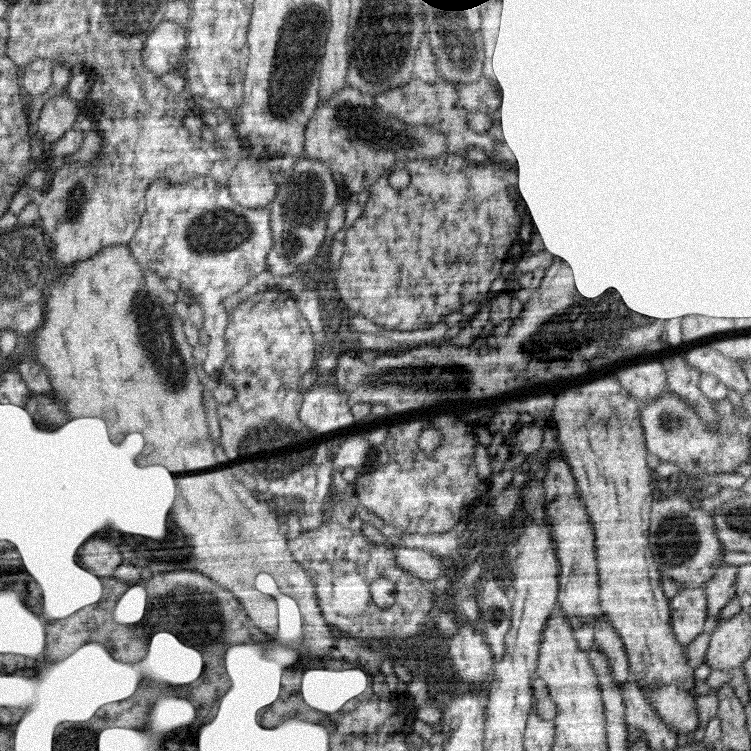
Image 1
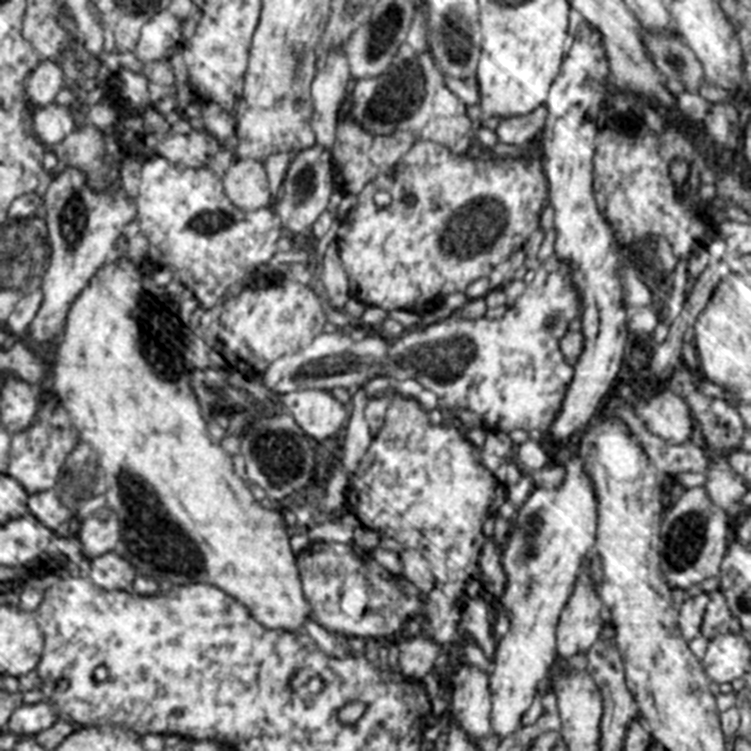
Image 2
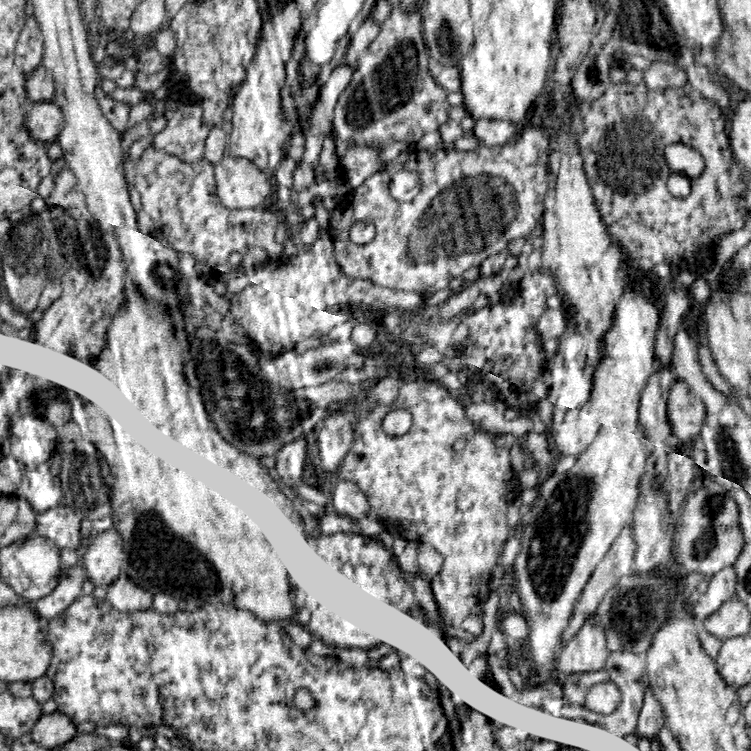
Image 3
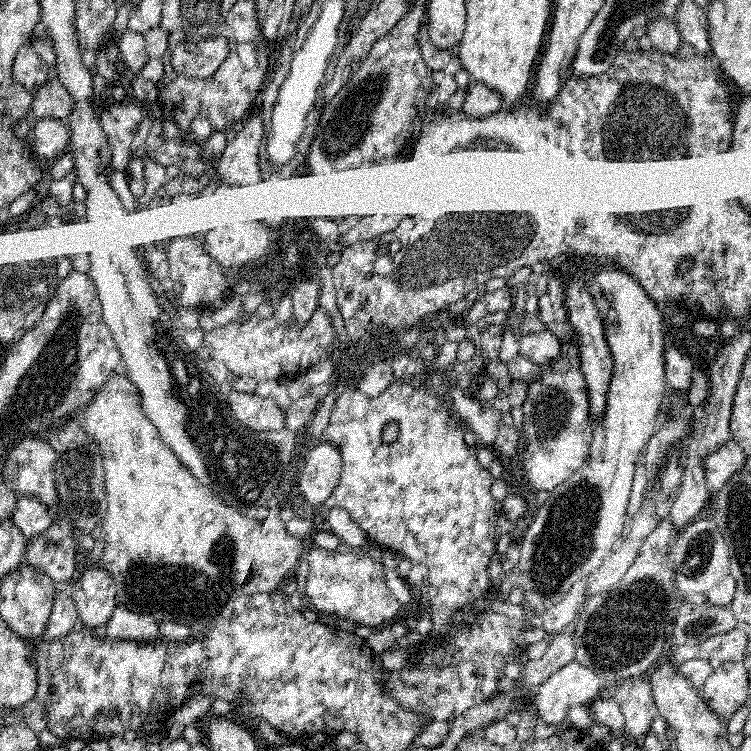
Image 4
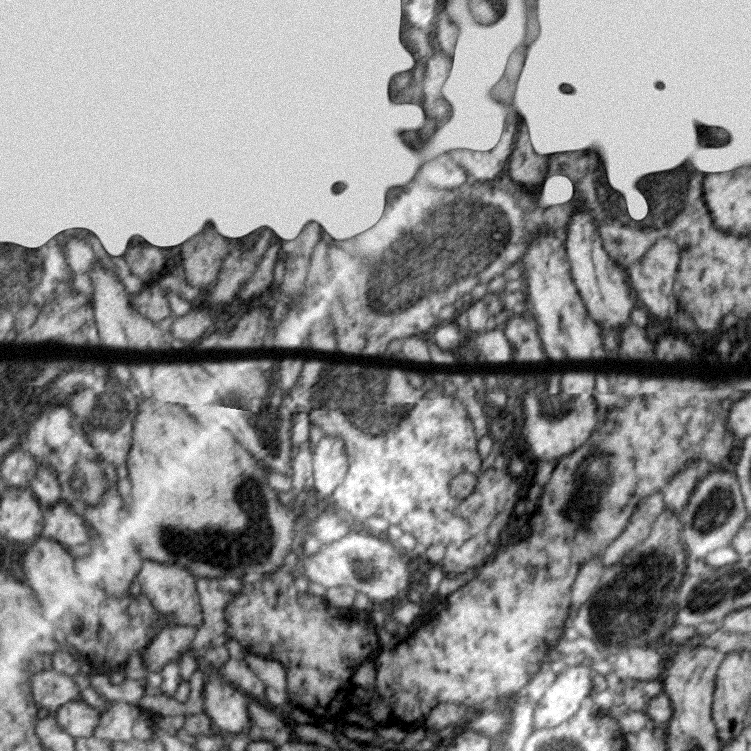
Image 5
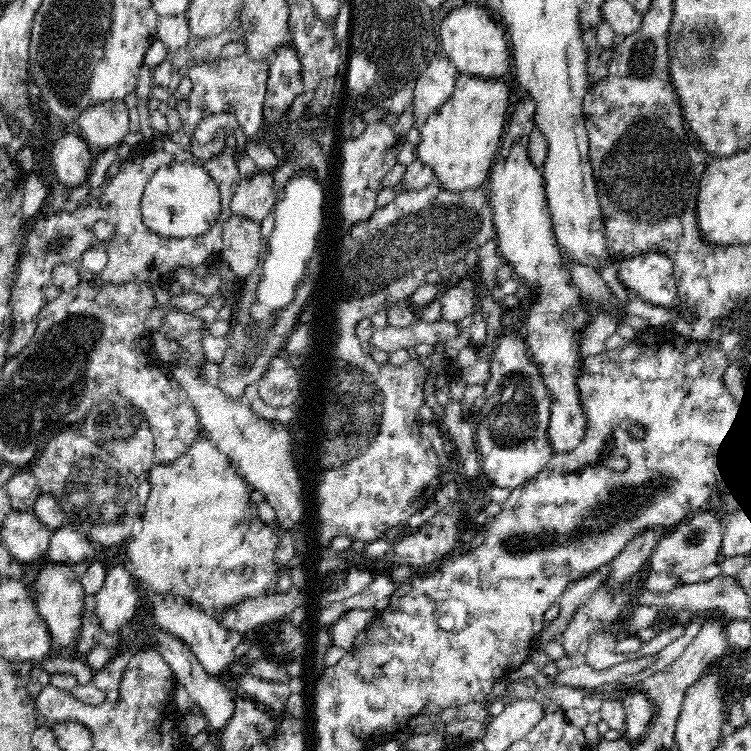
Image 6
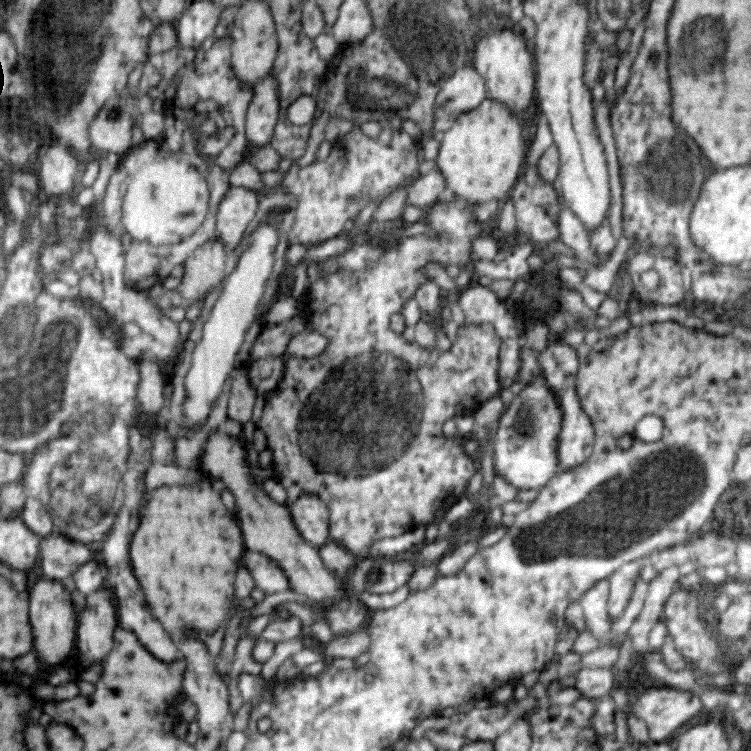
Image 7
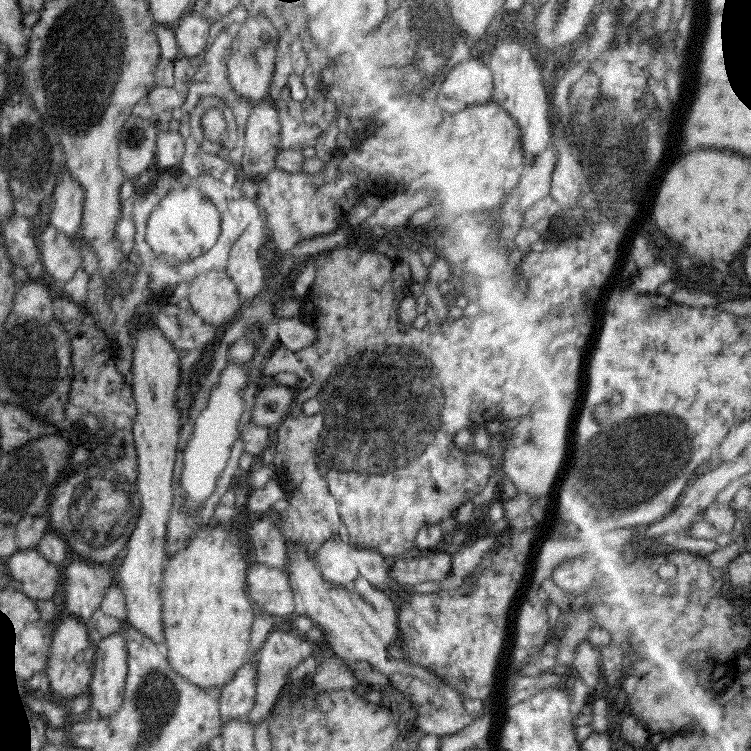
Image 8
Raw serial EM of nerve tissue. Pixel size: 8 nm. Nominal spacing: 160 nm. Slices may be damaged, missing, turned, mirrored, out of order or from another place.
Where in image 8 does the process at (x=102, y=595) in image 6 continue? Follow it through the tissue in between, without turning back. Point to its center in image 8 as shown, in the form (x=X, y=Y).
(x=108, y=679)

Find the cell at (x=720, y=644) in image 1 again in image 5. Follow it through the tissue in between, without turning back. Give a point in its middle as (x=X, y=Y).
(x=738, y=676)

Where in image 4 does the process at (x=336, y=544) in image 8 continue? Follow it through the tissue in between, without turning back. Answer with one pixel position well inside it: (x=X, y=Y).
(x=323, y=468)

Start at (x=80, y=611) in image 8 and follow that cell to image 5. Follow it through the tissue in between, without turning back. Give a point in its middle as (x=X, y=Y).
(x=61, y=523)

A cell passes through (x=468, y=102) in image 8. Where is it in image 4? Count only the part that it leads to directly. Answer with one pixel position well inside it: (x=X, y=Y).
(x=446, y=9)

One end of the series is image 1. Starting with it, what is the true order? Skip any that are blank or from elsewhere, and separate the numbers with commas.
1, 2, 3, 4, 5, 6, 7, 8

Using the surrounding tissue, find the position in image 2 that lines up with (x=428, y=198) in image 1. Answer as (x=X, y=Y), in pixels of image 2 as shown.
(x=426, y=190)

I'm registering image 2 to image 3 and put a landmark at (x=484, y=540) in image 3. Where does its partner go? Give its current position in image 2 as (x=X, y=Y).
(x=465, y=546)

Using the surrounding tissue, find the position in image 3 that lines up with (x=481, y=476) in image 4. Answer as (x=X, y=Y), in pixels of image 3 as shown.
(x=492, y=462)

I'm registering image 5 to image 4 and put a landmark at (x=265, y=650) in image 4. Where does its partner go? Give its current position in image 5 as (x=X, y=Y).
(x=278, y=635)

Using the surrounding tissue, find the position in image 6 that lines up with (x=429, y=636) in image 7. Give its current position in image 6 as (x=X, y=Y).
(x=409, y=636)

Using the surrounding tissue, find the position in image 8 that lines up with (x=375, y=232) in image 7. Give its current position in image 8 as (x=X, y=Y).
(x=388, y=230)

